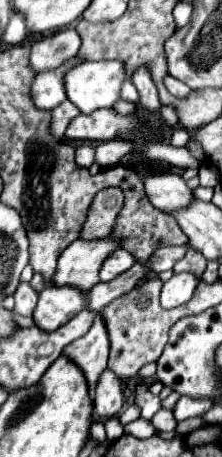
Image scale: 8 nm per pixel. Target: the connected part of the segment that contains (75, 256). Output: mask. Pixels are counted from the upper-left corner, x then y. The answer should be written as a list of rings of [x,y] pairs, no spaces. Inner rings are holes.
[[[111,239],[101,241],[75,241],[71,243],[57,261],[57,271],[53,275],[53,283],[63,287],[77,287],[81,291],[87,291],[93,287],[93,283],[99,283],[97,271],[101,269],[101,263],[109,251],[119,249],[121,245]]]

